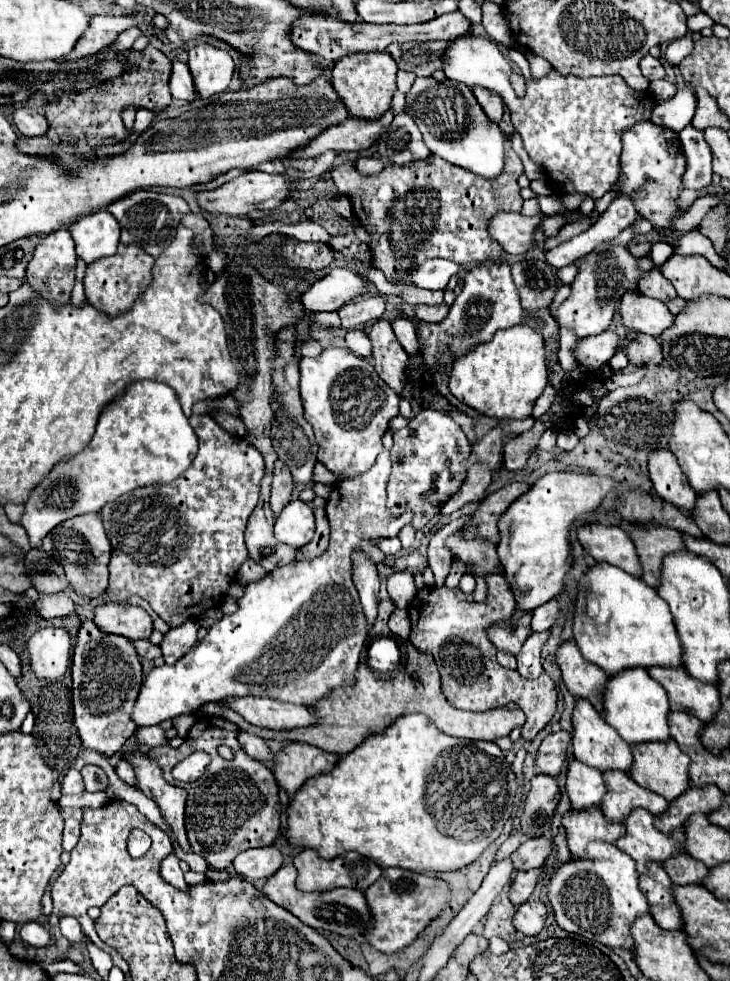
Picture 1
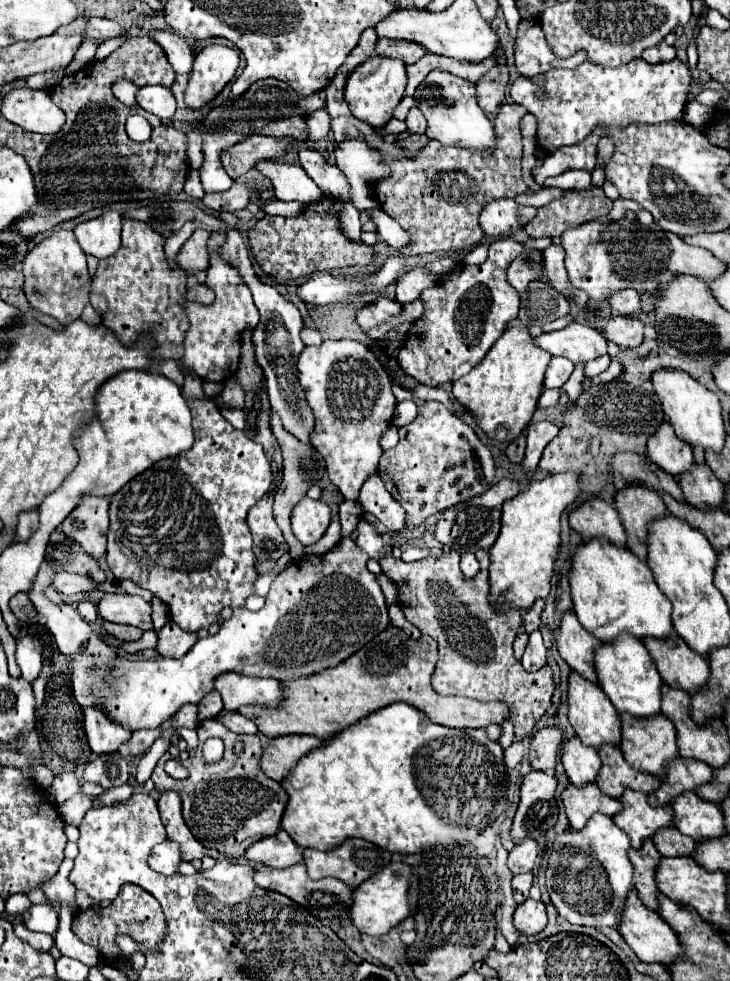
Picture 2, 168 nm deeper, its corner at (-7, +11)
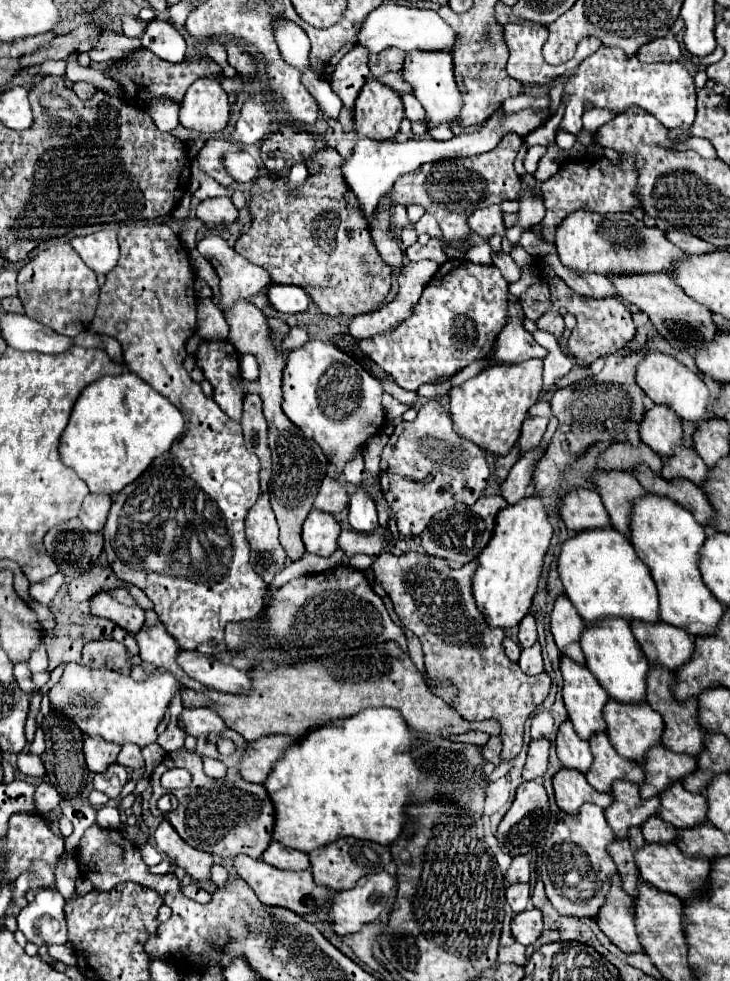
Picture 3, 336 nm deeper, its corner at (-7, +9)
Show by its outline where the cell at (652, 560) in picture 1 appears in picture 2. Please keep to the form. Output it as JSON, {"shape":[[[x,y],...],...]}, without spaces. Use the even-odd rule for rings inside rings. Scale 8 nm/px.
{"shape":[[[629,485],[629,489],[621,489],[615,493],[615,509],[623,521],[623,527],[627,531],[627,547],[641,559],[647,559],[647,525],[657,519],[667,515],[667,507],[663,503],[663,499],[653,491],[653,489],[645,489],[641,485]]]}

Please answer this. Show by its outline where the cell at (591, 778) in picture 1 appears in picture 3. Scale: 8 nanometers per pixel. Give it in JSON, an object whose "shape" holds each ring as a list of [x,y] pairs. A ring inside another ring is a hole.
{"shape":[[[571,721],[561,723],[555,745],[557,745],[557,757],[563,763],[563,767],[587,773],[589,767],[593,765],[593,753],[589,743],[577,737]]]}

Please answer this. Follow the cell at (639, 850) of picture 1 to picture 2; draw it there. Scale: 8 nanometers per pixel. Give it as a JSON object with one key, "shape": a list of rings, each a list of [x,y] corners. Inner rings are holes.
{"shape":[[[627,789],[621,795],[623,809],[613,815],[615,825],[619,825],[631,841],[631,847],[639,849],[643,839],[653,837],[653,833],[661,827],[669,827],[673,823],[671,805],[663,805],[661,809],[653,809],[647,803],[647,795],[641,791]]]}

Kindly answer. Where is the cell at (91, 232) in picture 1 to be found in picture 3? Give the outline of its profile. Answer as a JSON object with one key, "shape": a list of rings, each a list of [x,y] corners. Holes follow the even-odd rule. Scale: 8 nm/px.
{"shape":[[[101,229],[91,235],[75,237],[71,245],[95,273],[109,273],[117,265],[119,243],[115,229]]]}

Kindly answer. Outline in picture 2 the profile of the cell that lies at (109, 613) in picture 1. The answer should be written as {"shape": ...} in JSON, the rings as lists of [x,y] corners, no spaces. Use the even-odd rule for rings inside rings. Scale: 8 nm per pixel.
{"shape":[[[107,593],[99,601],[97,611],[103,619],[113,621],[113,623],[139,627],[143,631],[153,629],[151,603],[147,603],[145,599],[135,597],[135,595],[111,595],[111,593]]]}

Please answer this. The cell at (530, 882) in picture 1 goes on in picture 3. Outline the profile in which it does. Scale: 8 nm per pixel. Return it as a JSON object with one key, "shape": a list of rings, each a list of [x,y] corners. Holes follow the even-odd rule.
{"shape":[[[513,883],[507,889],[507,903],[511,905],[513,913],[521,913],[527,907],[529,899],[529,883]]]}

